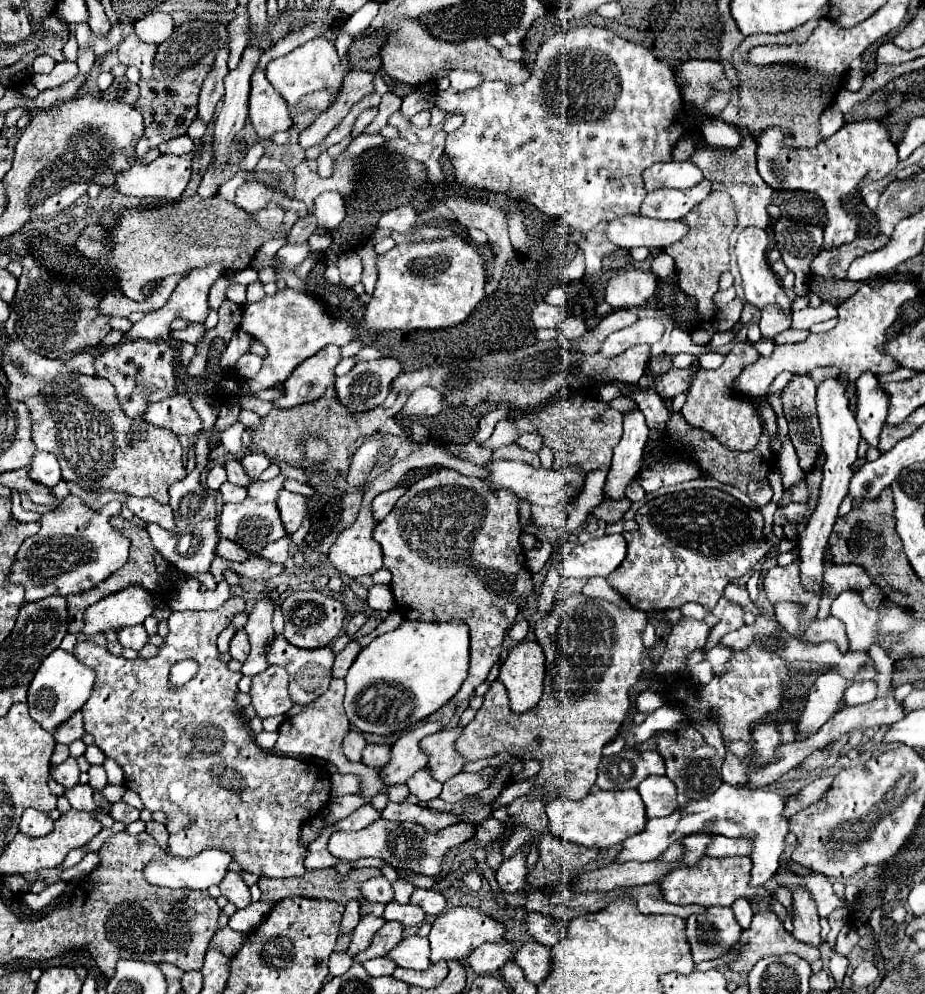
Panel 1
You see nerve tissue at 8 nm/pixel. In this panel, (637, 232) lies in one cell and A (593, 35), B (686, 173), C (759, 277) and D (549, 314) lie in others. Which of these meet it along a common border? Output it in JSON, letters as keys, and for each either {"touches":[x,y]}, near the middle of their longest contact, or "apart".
{"A":{"touches":[621,216]},"B":"apart","C":"apart","D":"apart"}

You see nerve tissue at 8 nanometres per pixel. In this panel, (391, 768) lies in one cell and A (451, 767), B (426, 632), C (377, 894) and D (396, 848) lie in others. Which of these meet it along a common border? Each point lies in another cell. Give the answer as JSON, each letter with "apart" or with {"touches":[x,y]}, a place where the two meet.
{"A":{"touches":[422,747]},"B":{"touches":[414,725]},"C":"apart","D":"apart"}

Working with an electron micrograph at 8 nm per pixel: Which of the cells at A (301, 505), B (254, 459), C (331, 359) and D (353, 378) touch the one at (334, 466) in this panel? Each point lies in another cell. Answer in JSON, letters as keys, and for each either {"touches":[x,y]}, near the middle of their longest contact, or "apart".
{"A":"apart","B":{"touches":[261,452]},"C":{"touches":[305,402]},"D":{"touches":[347,408]}}

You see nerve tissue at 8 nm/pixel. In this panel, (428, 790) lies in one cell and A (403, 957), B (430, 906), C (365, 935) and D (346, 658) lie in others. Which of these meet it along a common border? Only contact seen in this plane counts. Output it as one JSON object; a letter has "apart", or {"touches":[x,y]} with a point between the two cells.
{"A":"apart","B":"apart","C":"apart","D":"apart"}

